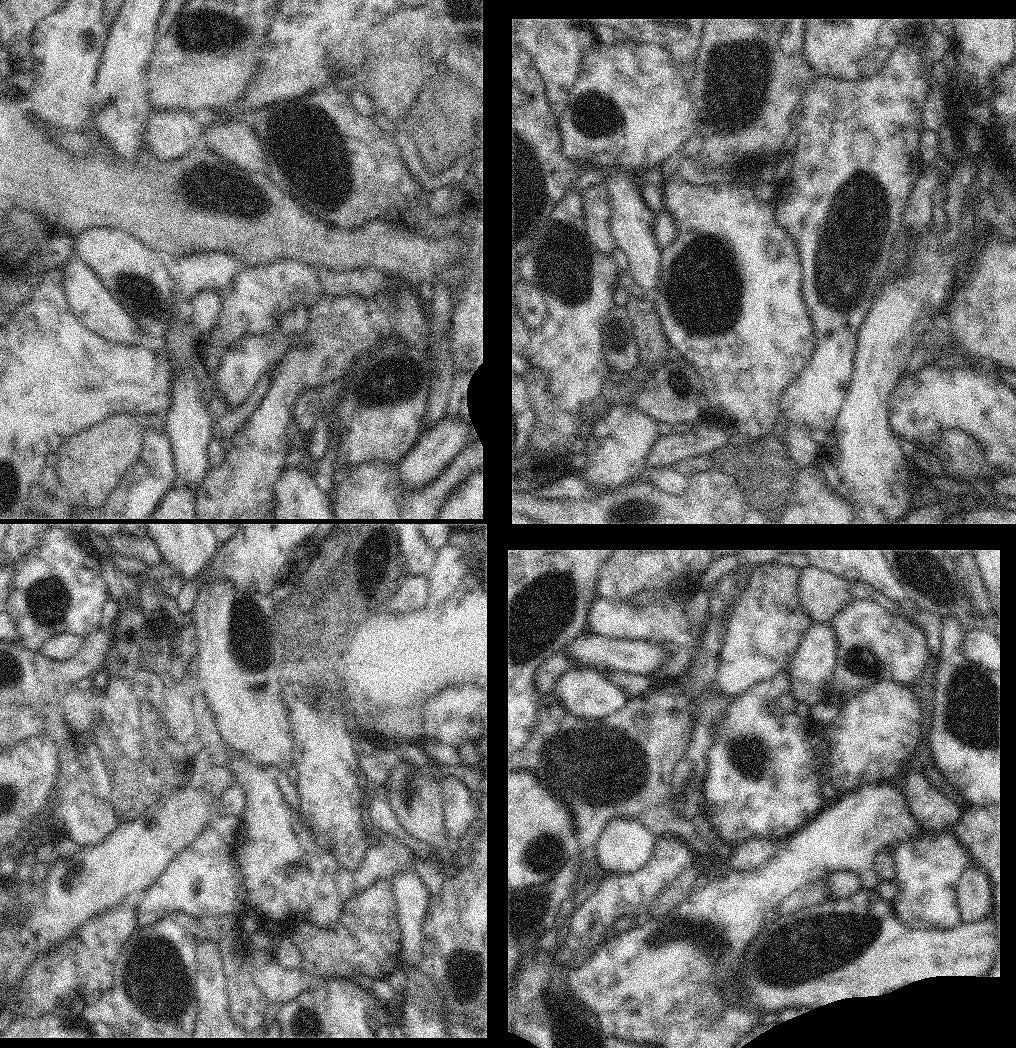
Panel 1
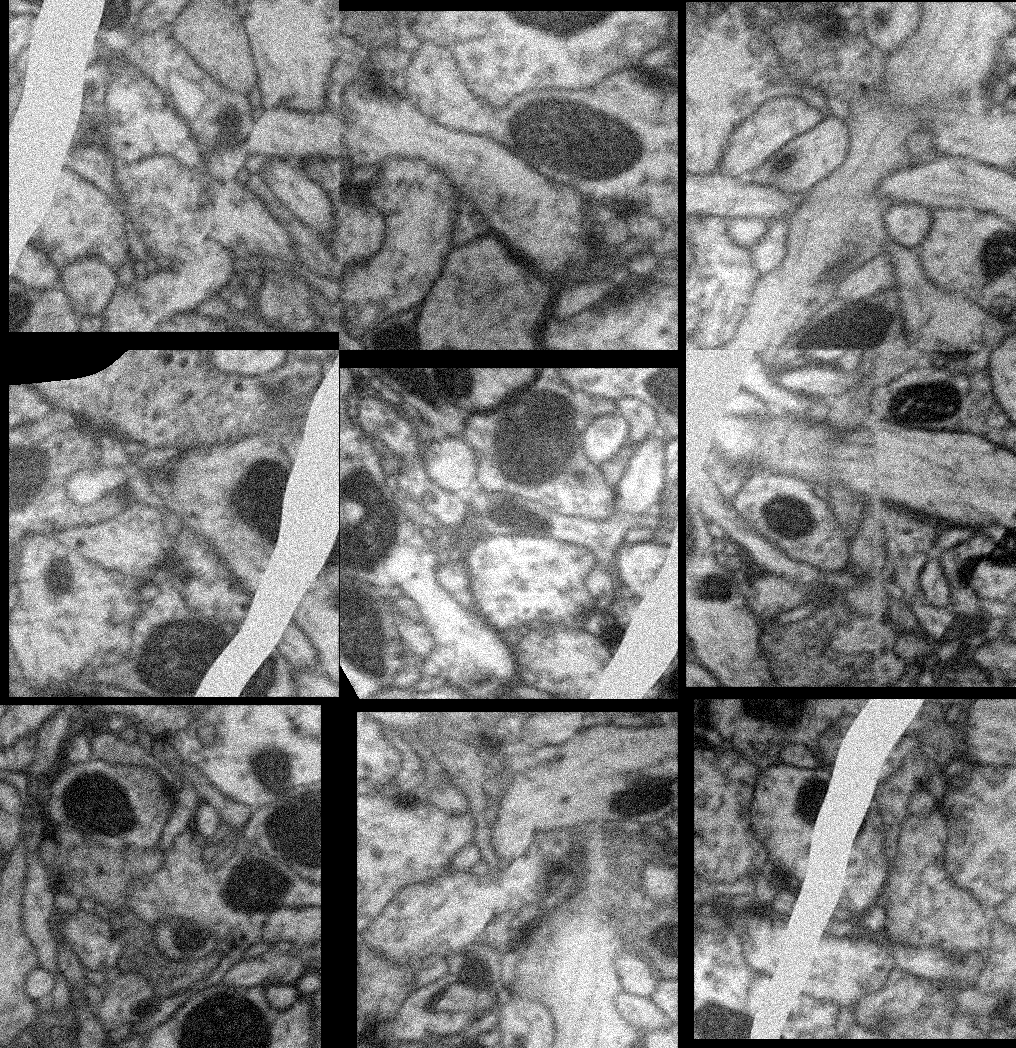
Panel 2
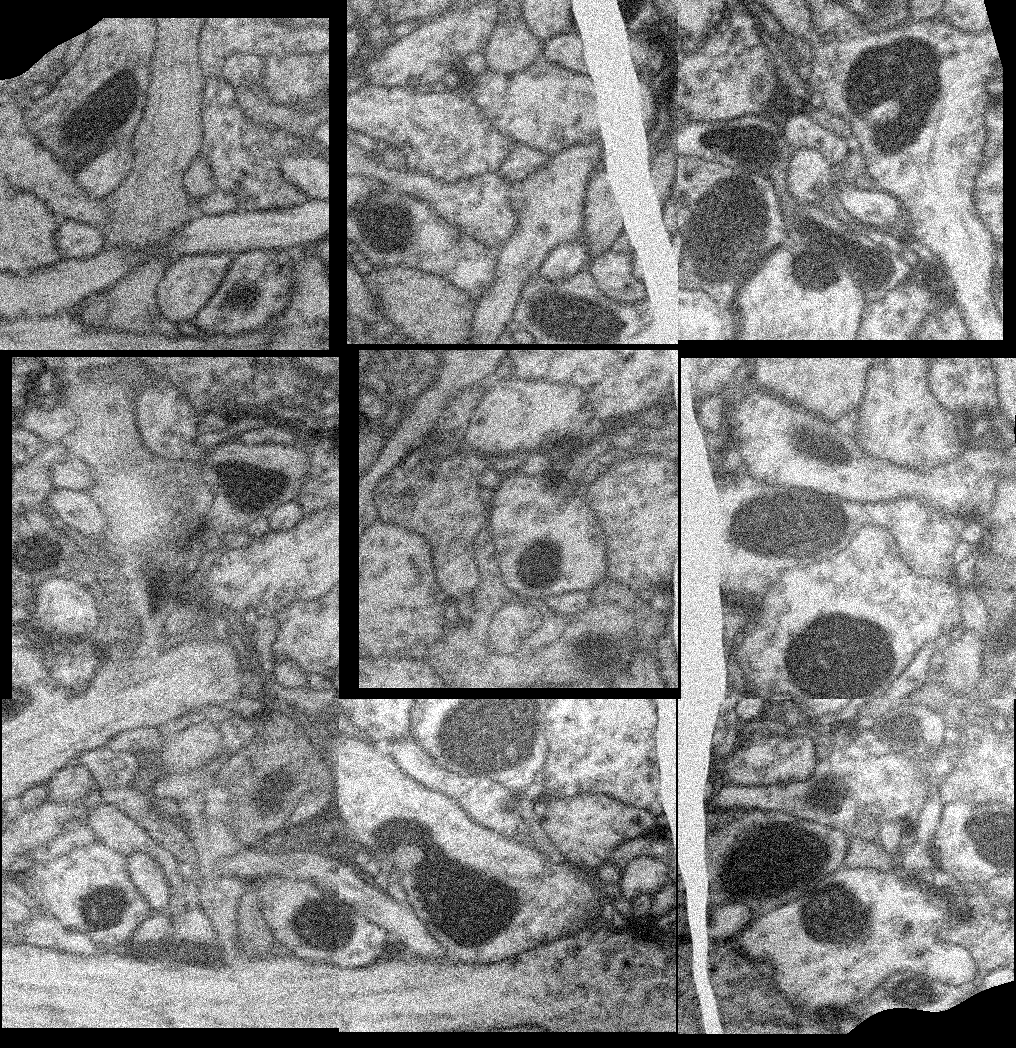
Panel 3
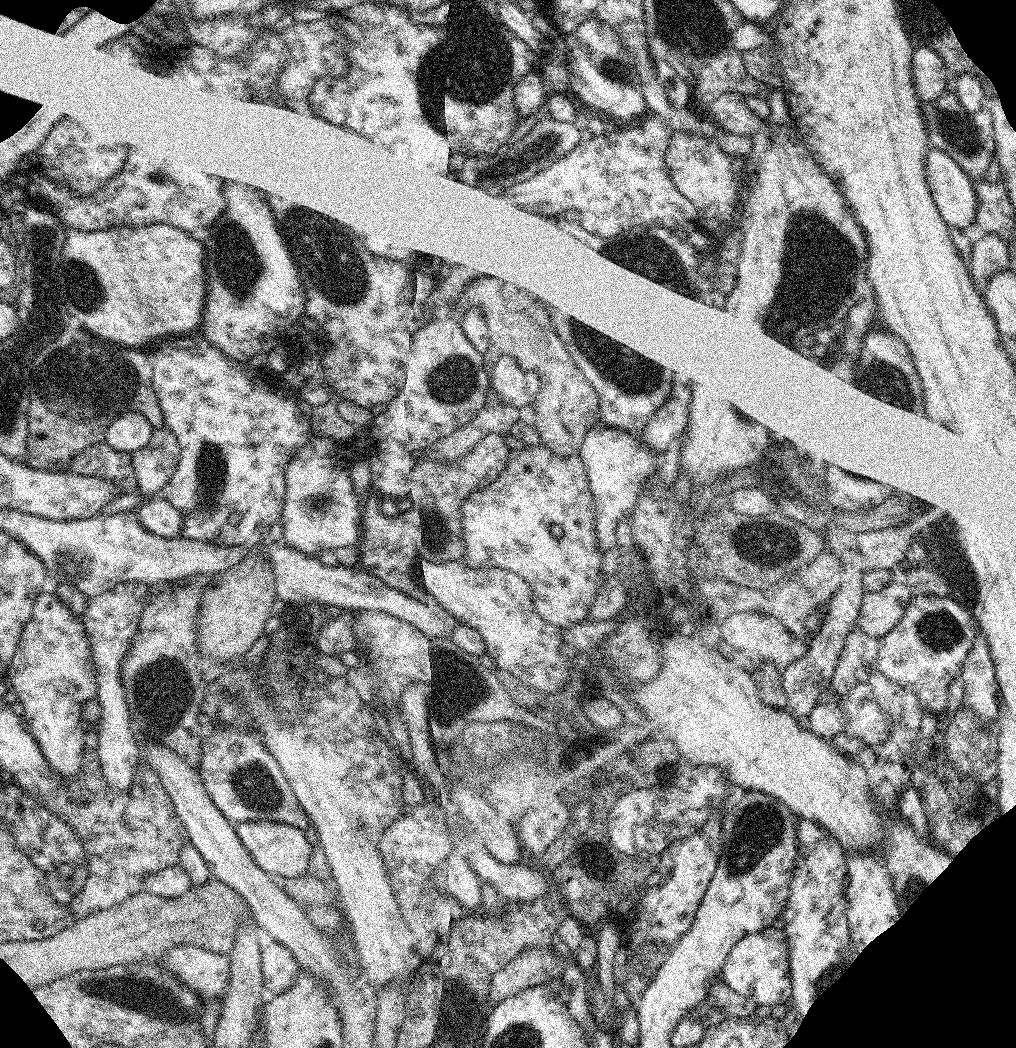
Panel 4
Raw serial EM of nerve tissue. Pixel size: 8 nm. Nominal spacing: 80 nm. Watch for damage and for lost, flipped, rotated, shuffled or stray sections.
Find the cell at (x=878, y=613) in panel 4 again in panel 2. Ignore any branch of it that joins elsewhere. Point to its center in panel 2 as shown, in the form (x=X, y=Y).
(x=935, y=583)

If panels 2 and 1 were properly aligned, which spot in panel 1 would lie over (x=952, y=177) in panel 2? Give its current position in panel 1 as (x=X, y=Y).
(x=112, y=109)

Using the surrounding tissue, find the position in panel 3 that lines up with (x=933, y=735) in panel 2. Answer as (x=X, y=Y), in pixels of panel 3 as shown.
(x=466, y=665)

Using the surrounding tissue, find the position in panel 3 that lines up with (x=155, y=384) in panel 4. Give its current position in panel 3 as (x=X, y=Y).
(x=699, y=293)

